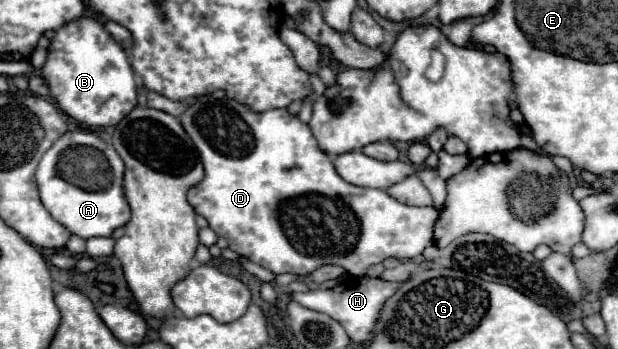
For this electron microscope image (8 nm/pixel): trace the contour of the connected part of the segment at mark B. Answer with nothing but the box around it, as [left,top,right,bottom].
[42,16,136,126]

